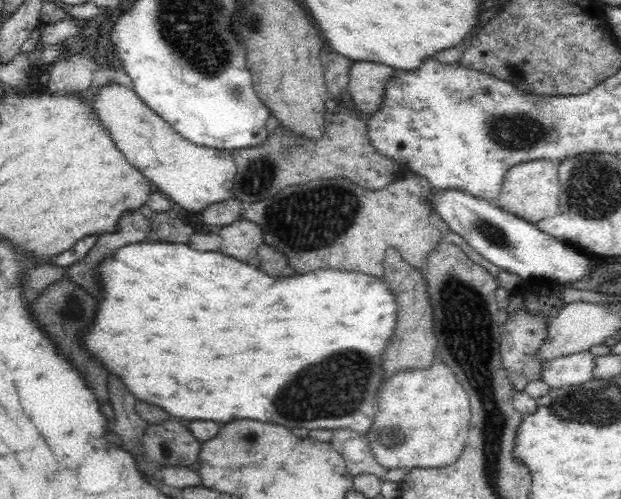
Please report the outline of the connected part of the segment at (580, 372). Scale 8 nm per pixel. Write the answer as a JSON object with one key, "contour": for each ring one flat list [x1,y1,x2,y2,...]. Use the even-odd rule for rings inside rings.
{"contour":[[587,351,559,356,542,365,540,381,552,389,585,384,591,379,594,356]]}

